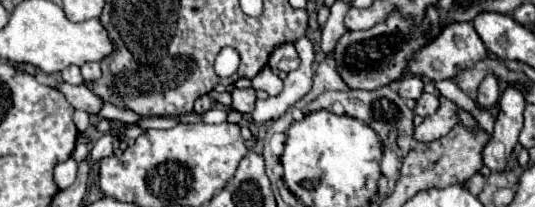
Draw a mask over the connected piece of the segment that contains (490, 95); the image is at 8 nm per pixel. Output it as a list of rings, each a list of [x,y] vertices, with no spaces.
[[[488,74],[482,84],[480,84],[480,90],[478,90],[478,106],[482,108],[488,108],[488,106],[494,106],[500,98],[500,82],[494,74]]]

